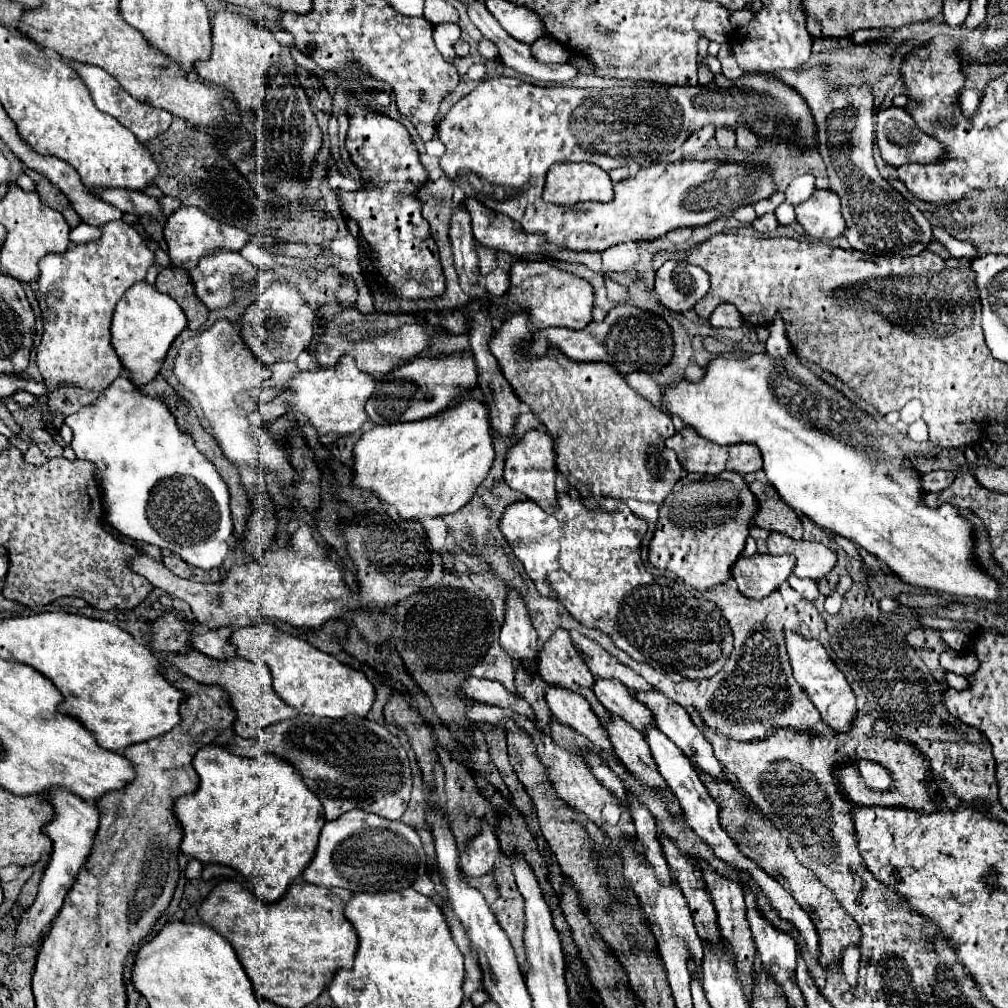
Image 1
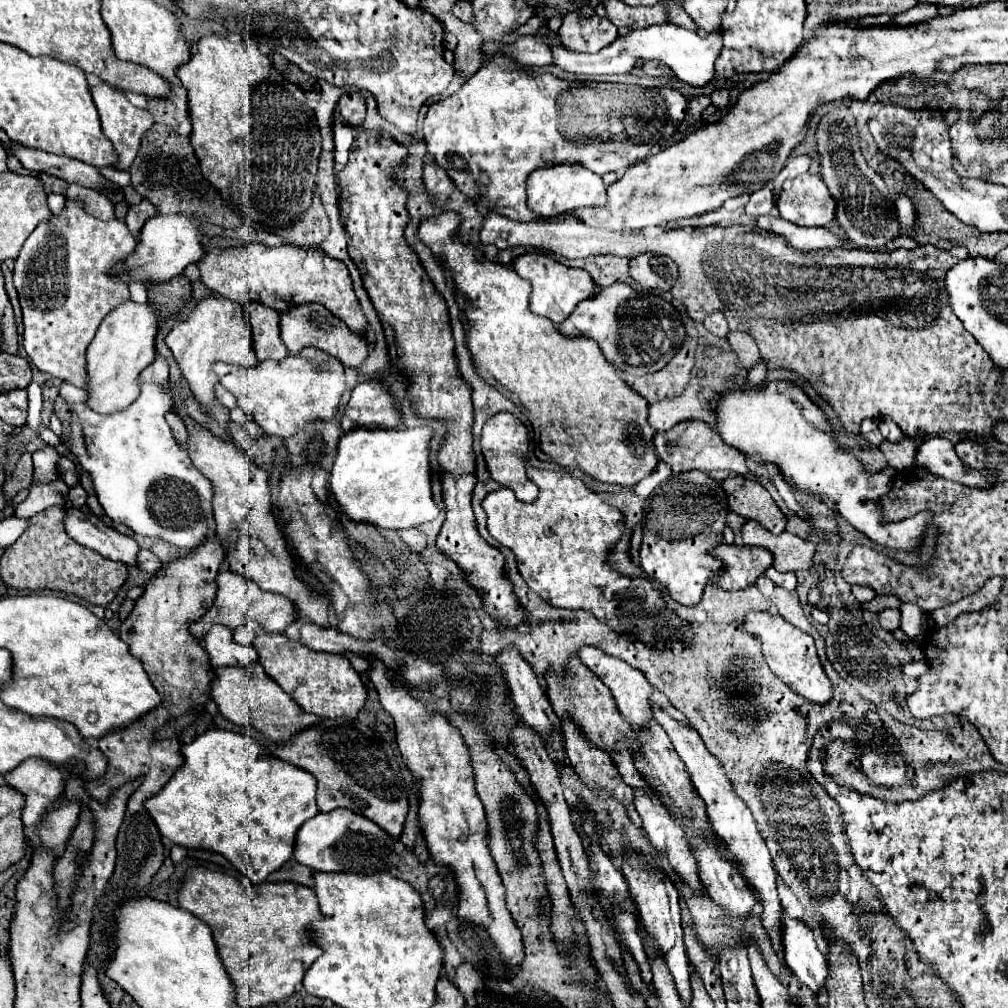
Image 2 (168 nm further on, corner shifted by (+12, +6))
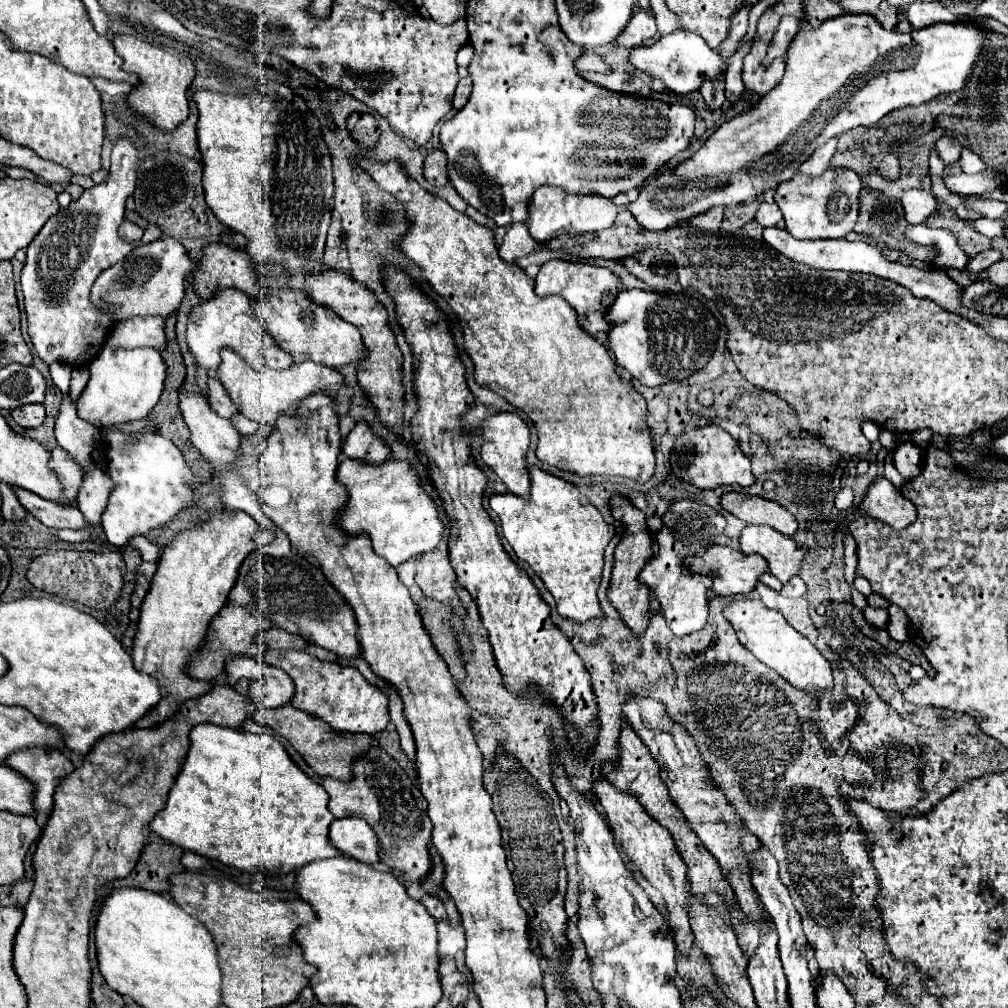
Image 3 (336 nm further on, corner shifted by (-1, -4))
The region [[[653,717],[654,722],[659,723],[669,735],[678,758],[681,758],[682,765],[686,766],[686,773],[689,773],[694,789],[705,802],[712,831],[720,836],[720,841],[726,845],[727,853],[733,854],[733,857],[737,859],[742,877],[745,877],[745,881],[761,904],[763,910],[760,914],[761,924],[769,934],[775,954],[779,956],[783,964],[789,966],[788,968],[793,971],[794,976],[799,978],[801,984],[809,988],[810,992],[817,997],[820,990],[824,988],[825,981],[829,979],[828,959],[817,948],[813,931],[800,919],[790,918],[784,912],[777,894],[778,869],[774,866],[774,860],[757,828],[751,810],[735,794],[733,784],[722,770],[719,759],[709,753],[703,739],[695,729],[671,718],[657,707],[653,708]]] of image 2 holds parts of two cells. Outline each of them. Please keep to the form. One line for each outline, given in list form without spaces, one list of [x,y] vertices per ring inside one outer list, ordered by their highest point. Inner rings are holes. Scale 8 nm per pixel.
[[[653,708],[654,722],[659,723],[669,735],[670,742],[673,744],[678,758],[681,758],[682,765],[686,766],[686,773],[690,775],[690,781],[693,782],[694,789],[706,804],[709,821],[712,824],[712,831],[720,836],[720,841],[726,845],[727,853],[733,854],[739,863],[742,877],[754,891],[759,904],[762,906],[760,919],[763,928],[769,934],[771,946],[775,954],[779,956],[779,960],[786,964],[783,942],[783,914],[784,908],[781,906],[779,896],[777,894],[777,879],[779,873],[777,867],[774,866],[774,860],[771,857],[769,848],[765,845],[763,837],[759,832],[755,819],[751,810],[745,805],[733,791],[733,784],[722,770],[721,763],[718,758],[710,754],[703,739],[692,727],[687,727],[677,719],[671,718],[665,711],[660,708]]]
[[[784,913],[782,924],[786,964],[801,984],[817,997],[829,979],[828,959],[817,948],[814,933],[804,922]]]

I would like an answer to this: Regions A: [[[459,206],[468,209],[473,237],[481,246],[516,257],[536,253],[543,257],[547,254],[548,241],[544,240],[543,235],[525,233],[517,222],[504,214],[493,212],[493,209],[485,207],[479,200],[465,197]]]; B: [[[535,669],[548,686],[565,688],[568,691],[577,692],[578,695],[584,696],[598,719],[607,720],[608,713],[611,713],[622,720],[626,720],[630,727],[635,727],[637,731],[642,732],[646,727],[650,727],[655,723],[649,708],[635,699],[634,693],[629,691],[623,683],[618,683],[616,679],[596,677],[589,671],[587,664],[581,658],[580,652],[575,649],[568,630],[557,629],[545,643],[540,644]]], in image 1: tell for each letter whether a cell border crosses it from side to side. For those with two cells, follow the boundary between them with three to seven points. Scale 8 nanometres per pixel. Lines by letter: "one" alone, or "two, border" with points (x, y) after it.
A: one
B: two, border (596, 677), (592, 683), (592, 691), (608, 712)

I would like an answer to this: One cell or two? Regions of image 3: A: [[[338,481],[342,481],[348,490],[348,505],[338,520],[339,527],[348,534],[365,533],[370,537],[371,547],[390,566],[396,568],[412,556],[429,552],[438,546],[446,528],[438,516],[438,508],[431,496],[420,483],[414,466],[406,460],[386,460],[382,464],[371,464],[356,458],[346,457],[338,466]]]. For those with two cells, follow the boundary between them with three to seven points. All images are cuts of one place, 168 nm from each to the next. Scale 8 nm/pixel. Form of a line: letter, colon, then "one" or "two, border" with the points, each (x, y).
A: one

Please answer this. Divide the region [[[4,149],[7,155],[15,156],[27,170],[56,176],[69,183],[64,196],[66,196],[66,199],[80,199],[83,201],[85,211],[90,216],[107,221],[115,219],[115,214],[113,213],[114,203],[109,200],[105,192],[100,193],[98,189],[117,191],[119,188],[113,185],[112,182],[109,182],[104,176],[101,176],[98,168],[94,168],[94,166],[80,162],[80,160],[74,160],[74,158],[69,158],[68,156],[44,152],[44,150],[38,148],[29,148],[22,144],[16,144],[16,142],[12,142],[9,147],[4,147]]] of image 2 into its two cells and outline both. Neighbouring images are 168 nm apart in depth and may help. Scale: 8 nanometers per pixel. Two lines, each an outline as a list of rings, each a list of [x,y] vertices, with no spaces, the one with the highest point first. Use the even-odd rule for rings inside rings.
[[[12,142],[9,147],[4,147],[9,156],[15,156],[19,162],[31,172],[49,174],[65,180],[67,183],[76,183],[91,189],[104,189],[117,191],[119,188],[109,182],[98,168],[74,160],[68,156],[44,152],[38,148],[29,148],[22,144]]]
[[[69,183],[64,192],[66,199],[80,199],[84,202],[87,214],[99,220],[115,219],[114,203],[109,200],[106,193],[98,192],[98,189],[91,189],[85,186]]]

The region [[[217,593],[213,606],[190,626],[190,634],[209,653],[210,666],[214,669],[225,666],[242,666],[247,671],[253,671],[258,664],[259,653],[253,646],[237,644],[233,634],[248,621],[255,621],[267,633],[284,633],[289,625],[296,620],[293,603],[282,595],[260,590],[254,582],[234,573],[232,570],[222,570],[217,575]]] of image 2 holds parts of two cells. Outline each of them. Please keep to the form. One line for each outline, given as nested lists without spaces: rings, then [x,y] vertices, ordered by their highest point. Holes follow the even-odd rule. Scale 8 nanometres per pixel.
[[[232,570],[220,571],[216,582],[217,593],[213,606],[210,606],[205,615],[190,626],[190,634],[197,641],[201,642],[214,625],[226,626],[235,631],[242,628],[248,621],[255,621],[267,633],[284,633],[284,630],[296,620],[292,602],[283,598],[282,595],[260,590],[254,582],[250,582]]]
[[[214,625],[207,633],[205,638],[202,638],[201,645],[207,653],[209,653],[210,666],[214,669],[225,666],[242,666],[247,671],[253,671],[258,664],[259,653],[254,650],[253,646],[237,644],[233,639],[234,631],[226,626]]]

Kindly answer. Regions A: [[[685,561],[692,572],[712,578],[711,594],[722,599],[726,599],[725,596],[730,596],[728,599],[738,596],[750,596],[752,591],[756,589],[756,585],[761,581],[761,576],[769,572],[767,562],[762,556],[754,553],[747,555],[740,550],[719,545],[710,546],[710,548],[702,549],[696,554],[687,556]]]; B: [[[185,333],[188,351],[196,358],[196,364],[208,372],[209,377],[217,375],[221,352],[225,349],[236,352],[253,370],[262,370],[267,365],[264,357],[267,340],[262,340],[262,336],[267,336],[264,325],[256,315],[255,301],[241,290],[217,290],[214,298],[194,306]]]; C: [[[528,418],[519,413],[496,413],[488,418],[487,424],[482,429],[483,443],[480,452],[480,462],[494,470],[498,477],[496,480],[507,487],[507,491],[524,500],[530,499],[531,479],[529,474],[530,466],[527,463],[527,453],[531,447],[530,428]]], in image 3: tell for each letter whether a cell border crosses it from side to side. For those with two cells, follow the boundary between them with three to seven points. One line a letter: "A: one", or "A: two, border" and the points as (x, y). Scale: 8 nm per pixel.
A: one
B: one
C: one

